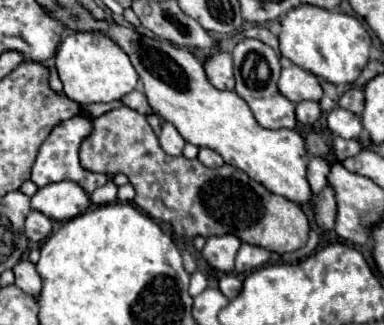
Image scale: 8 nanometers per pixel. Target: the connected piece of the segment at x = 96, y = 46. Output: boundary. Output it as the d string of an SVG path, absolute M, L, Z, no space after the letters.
M74 32L62 40L56 52L56 70L62 80L64 94L82 106L120 100L138 84L138 74L130 64L130 58L100 32Z

